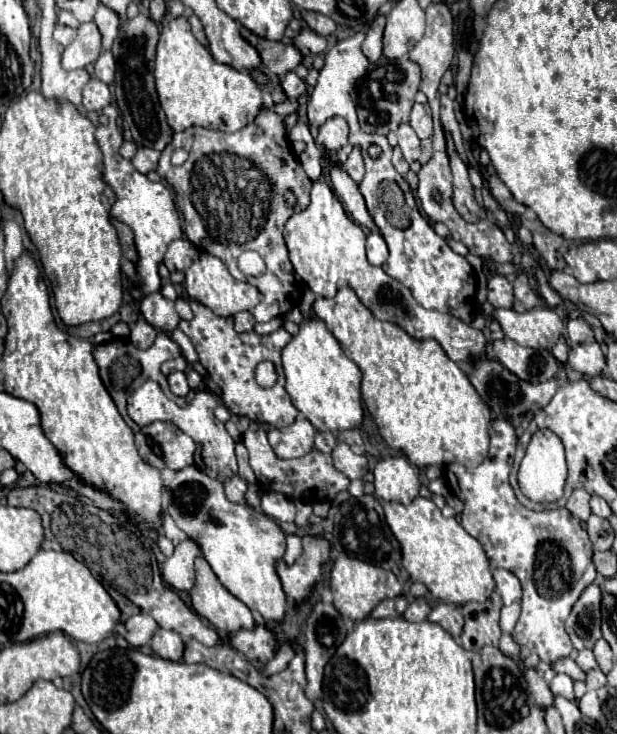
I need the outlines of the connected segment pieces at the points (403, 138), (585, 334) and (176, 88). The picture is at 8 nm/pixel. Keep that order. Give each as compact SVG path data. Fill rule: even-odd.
M399 125L397 129L397 137L399 137L399 147L403 151L403 157L407 163L413 163L419 159L421 155L421 145L419 145L419 137L415 135L415 131L411 129L411 125Z
M569 319L567 321L567 339L571 343L593 343L593 331L583 319Z
M185 17L171 19L160 30L155 83L161 107L173 131L185 131L199 125L223 133L233 133L249 125L263 107L261 89L255 79L247 71L237 71L229 65L217 63L209 49L193 37Z

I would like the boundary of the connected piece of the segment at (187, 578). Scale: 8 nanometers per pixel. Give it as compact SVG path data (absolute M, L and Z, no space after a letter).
M191 539L175 545L175 553L163 563L163 579L175 591L191 591L195 581L193 561L199 555L199 545Z

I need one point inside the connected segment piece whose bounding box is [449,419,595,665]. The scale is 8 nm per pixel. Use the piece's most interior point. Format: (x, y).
(549, 551)

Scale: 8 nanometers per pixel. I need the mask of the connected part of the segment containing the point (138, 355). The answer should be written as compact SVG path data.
M159 333L155 343L147 349L147 351L139 351L129 339L113 339L109 343L103 343L103 345L95 345L93 347L93 355L95 355L95 361L99 365L99 375L101 375L101 381L105 385L105 389L109 391L113 398L119 413L123 417L124 421L131 427L134 433L137 433L141 428L129 417L127 413L127 398L121 398L121 395L127 395L131 393L133 389L137 389L139 385L143 385L147 379L153 379L161 385L161 389L165 394L172 399L177 405L184 407L187 405L186 399L183 397L175 396L167 385L167 379L165 375L161 377L161 363L165 363L167 359L175 357L177 353L177 345L171 337L167 337L165 333Z

